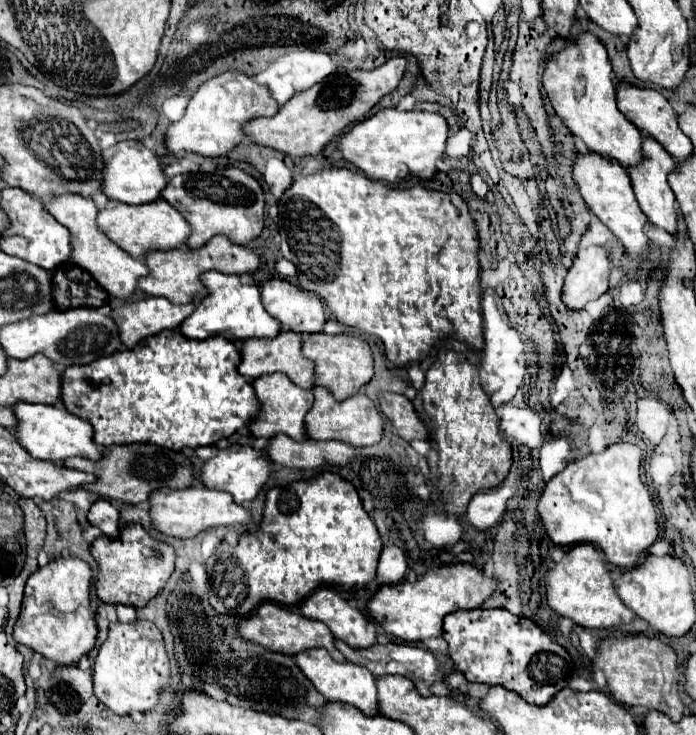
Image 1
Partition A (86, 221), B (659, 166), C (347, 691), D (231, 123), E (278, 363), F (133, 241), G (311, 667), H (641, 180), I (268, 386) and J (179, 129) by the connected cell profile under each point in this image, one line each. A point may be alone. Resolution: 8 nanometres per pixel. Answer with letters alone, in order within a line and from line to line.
A
B H
C G
D J
E
F
I

